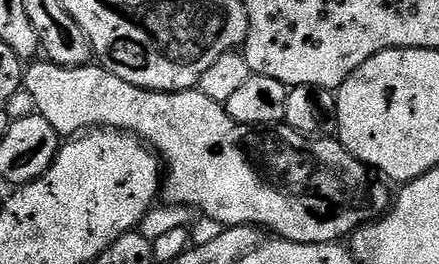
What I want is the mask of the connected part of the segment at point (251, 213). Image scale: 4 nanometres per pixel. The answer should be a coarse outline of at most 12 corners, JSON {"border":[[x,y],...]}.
{"border":[[33,61],[58,136],[136,135],[166,204],[287,243],[390,206],[336,138],[243,127],[202,91]]}

